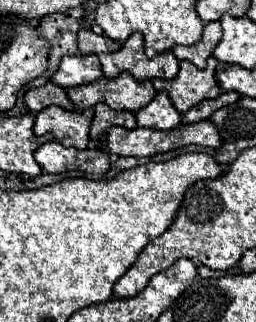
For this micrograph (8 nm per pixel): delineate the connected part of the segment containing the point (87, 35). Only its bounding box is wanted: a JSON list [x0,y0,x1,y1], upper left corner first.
[78,30,120,54]

